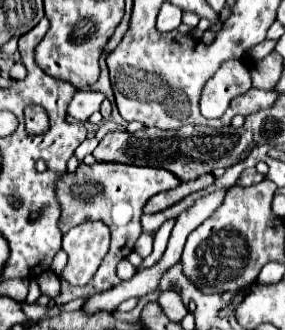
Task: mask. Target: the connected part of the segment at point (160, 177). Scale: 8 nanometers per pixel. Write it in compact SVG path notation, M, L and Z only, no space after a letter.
M83 162L79 164L75 176L71 178L69 174L63 176L61 184L57 182L57 198L61 202L61 220L59 228L61 232L71 230L75 224L85 222L85 220L101 220L111 228L111 248L95 272L93 280L85 284L85 288L69 286L67 282L61 282L61 294L55 298L57 304L71 302L75 298L87 298L99 292L107 292L113 286L119 284L117 278L117 264L127 258L133 252L133 246L139 238L141 230L141 216L143 216L143 206L153 194L171 190L179 184L181 180L163 168L151 168L151 166L133 166L133 164L115 164L115 162L95 162L93 166L85 166Z

